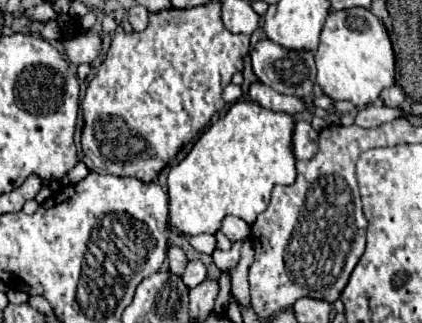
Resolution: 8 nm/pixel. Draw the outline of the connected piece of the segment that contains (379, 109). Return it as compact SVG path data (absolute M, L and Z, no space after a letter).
M369 105L355 115L355 125L365 127L365 129L367 127L379 127L387 121L401 117L401 115L403 115L401 109L391 109L391 107L385 107L385 105Z

